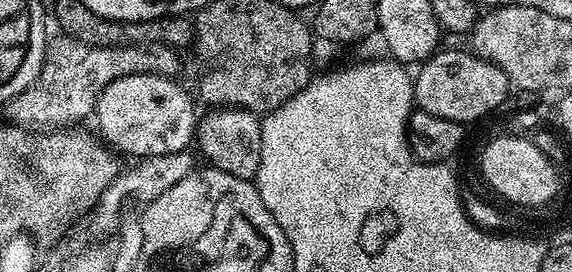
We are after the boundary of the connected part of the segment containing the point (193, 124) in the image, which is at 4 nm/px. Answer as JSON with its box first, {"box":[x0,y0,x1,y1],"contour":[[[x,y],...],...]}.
{"box":[93,72,197,158],"contour":[[[156,72],[153,74],[129,74],[117,78],[115,82],[109,82],[109,86],[105,86],[105,90],[101,90],[95,103],[93,120],[99,123],[98,135],[116,153],[122,154],[124,152],[127,156],[135,156],[131,158],[188,151],[197,136],[196,101],[193,96],[193,101],[191,101],[190,94],[178,84],[179,82],[178,79],[169,76],[159,76]]]}

